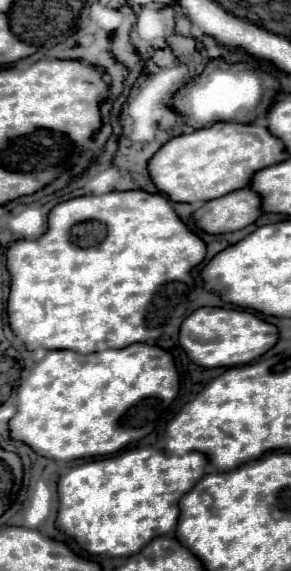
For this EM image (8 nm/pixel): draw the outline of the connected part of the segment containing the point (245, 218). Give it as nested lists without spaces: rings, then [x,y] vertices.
[[[242,187],[224,197],[206,201],[202,207],[194,209],[192,217],[196,227],[204,233],[230,233],[254,223],[262,213],[260,205],[262,199],[252,189]]]

